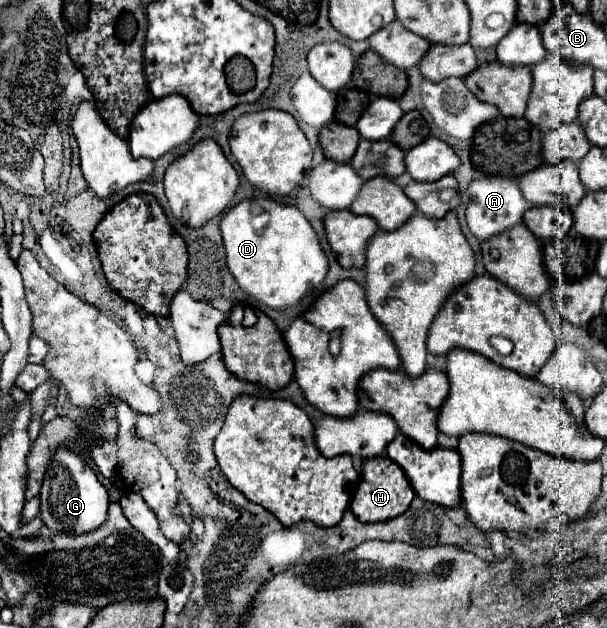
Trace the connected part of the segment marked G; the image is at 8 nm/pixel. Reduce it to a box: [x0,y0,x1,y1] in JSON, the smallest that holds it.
[40,445,108,531]

